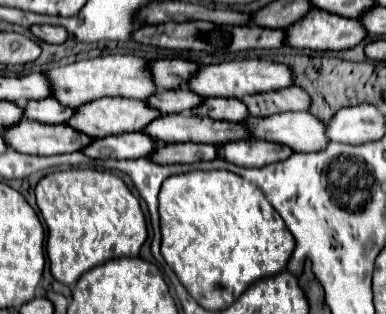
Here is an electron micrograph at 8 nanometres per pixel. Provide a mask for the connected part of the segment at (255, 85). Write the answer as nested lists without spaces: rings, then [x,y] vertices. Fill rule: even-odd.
[[[232,60],[219,64],[202,66],[194,78],[188,82],[188,88],[200,96],[222,96],[222,98],[242,98],[246,94],[272,92],[294,86],[294,72],[286,64],[270,62],[270,60]]]

